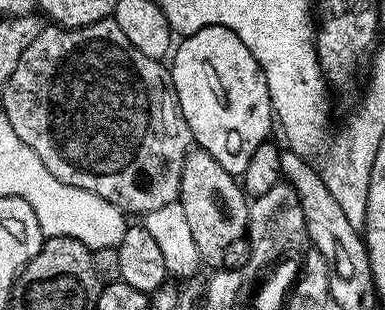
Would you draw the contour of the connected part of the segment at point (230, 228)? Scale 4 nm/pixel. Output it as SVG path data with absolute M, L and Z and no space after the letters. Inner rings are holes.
M199 149L189 150L182 169L178 202L186 213L201 260L209 263L212 269L219 268L228 250L239 239L241 242L245 238L248 229L250 199L245 195L237 176L226 173L226 169L222 169L222 165L218 165L210 153Z

